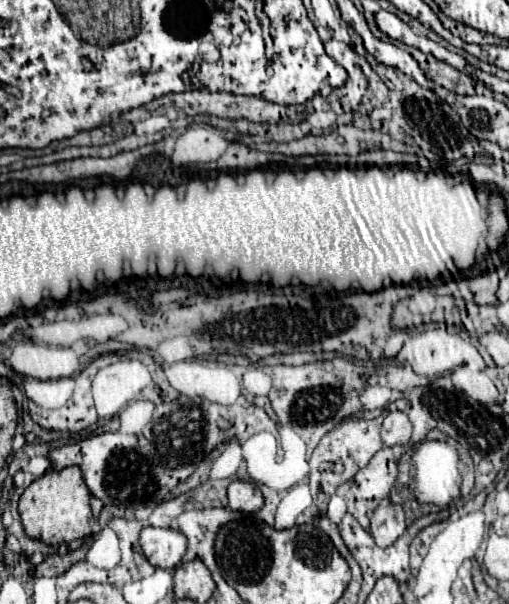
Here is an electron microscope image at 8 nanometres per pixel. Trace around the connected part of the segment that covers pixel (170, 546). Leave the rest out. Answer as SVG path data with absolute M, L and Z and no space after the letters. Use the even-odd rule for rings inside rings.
M145 527L141 531L139 543L141 543L141 549L143 549L147 561L153 567L161 567L161 569L177 567L187 549L185 535L181 531L173 531L173 529Z

